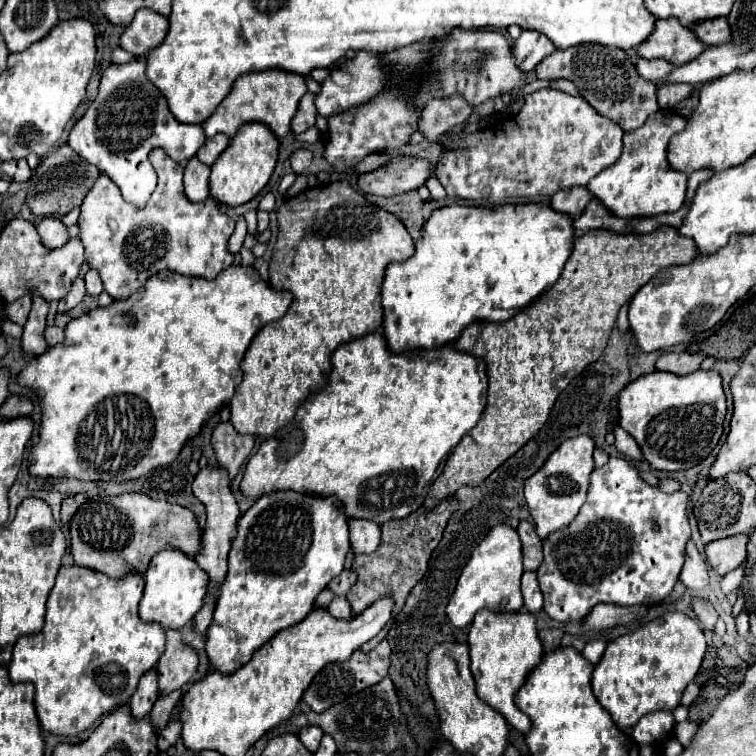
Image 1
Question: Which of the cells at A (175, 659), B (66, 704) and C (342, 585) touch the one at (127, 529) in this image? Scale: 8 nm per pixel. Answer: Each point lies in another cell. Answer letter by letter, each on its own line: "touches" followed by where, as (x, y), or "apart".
A: apart
B: touches (105, 573)
C: apart

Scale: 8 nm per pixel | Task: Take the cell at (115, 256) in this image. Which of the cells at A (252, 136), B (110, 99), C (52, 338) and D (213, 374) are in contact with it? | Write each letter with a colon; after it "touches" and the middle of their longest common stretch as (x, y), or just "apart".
A: touches (215, 200)
B: touches (152, 170)
C: apart
D: touches (177, 273)

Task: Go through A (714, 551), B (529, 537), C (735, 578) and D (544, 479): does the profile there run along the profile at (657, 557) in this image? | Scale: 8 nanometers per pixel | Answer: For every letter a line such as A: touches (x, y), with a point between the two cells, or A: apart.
A: apart
B: touches (542, 554)
C: apart
D: touches (578, 511)

